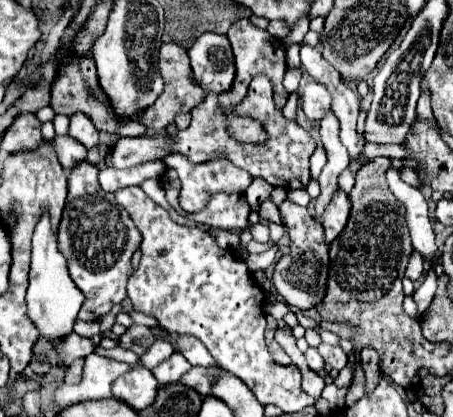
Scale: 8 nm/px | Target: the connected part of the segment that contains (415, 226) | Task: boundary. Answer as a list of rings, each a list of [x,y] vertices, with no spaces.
[[[390,168],[386,174],[388,186],[392,194],[406,206],[406,222],[410,228],[410,238],[412,246],[424,256],[424,258],[434,258],[436,254],[436,242],[434,242],[434,230],[428,220],[428,206],[420,190],[408,186],[396,168]]]

